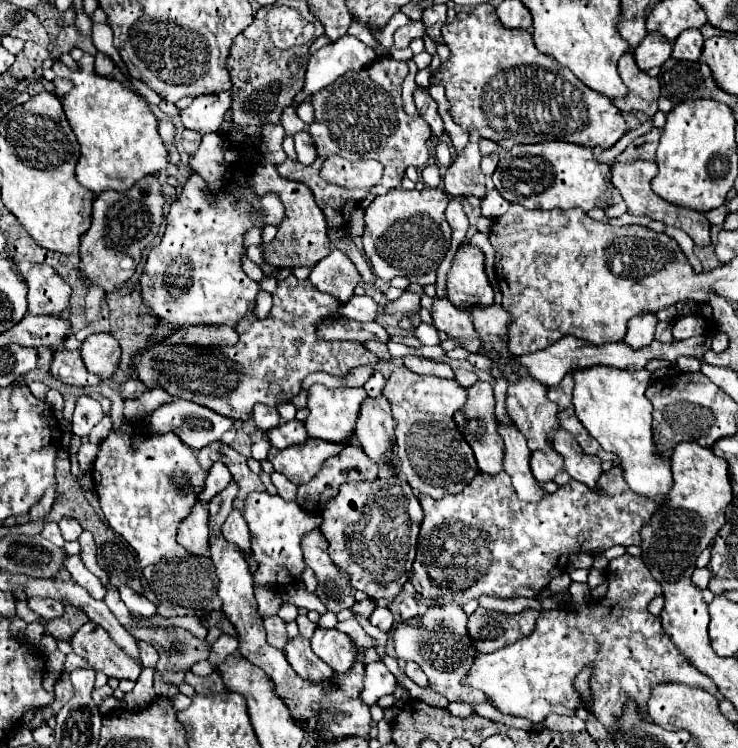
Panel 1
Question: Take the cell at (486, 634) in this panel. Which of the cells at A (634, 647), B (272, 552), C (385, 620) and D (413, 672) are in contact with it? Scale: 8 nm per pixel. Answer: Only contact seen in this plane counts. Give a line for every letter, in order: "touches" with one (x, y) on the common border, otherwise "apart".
A: touches (513, 642)
B: apart
C: apart
D: apart

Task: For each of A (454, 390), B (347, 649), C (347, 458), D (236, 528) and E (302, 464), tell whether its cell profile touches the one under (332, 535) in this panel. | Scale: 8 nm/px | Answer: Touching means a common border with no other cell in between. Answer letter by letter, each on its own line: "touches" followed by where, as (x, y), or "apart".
A: touches (406, 482)
B: apart
C: touches (343, 484)
D: apart
E: apart

